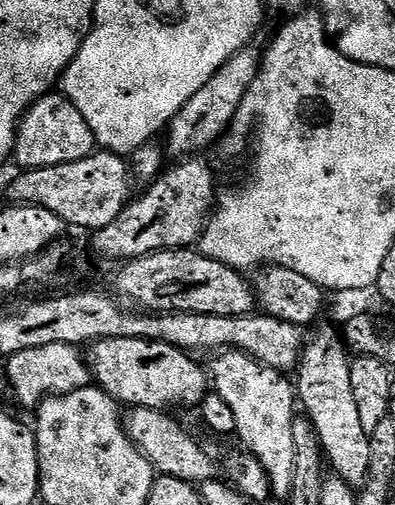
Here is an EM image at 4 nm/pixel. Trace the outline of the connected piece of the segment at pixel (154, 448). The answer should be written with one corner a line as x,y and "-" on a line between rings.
141,405
135,406
127,414
126,428
132,442
146,455
157,474
193,483
211,481
217,476
216,465
206,450
175,421
174,418
162,409
147,409

